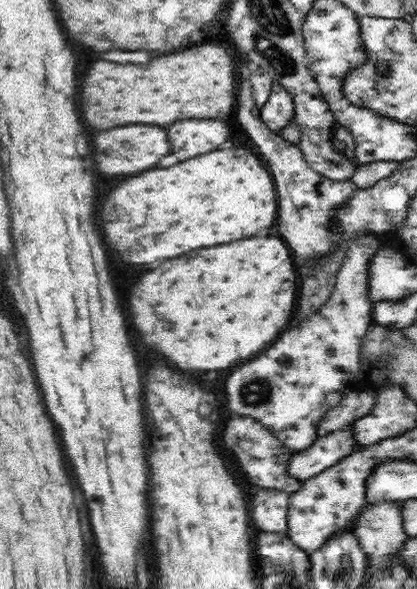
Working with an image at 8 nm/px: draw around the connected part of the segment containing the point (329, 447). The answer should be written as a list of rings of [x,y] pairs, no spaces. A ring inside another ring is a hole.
[[[351,427],[329,432],[319,437],[316,442],[306,450],[295,452],[291,457],[289,468],[291,476],[298,480],[307,480],[308,477],[317,476],[325,468],[335,466],[345,457],[356,452],[355,433]]]

